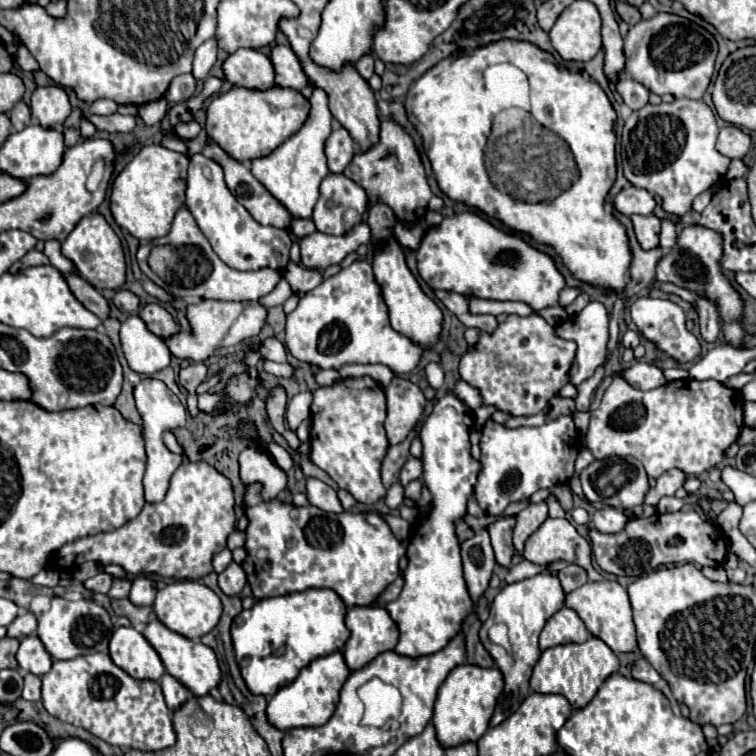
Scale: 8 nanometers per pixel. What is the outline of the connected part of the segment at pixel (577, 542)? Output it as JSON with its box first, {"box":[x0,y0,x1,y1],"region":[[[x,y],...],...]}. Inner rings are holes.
{"box":[523,519,603,581],"region":[[[547,519],[525,543],[523,557],[537,565],[551,561],[569,561],[587,571],[589,581],[601,581],[603,577],[591,565],[591,545],[581,537],[567,519]]]}

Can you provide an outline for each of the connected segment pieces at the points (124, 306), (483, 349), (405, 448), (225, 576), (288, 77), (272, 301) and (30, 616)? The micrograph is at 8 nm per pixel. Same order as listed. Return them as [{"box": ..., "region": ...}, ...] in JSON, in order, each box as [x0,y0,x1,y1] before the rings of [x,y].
[{"box":[113,289,141,313],"region":[[[121,289],[121,291],[117,291],[115,297],[113,297],[113,305],[115,305],[119,311],[123,311],[123,313],[135,313],[135,311],[139,309],[139,305],[141,305],[141,299],[139,299],[135,293]]]},{"box":[459,313,575,417],"region":[[[537,313],[527,317],[509,315],[495,335],[481,333],[477,345],[461,357],[459,373],[463,381],[477,387],[485,405],[495,405],[515,417],[539,413],[551,397],[567,383],[567,371],[575,355],[575,343],[559,339],[553,327]]]},{"box":[381,431,417,489],"region":[[[411,431],[405,441],[401,441],[399,445],[393,445],[389,447],[385,459],[383,459],[383,465],[381,465],[381,479],[383,479],[383,485],[385,489],[389,489],[393,483],[399,481],[399,473],[401,473],[401,467],[403,463],[407,461],[409,457],[409,445],[411,445],[411,439],[415,437],[417,433]]]},{"box":[219,563,247,597],"region":[[[231,563],[223,573],[219,573],[219,587],[225,595],[235,597],[243,591],[247,579],[245,579],[245,571],[241,569],[241,565]]]},{"box":[271,45,309,91],"region":[[[271,45],[271,63],[275,69],[275,83],[281,87],[293,87],[301,91],[309,79],[301,69],[299,59],[287,45]]]},{"box":[259,279,293,307],"region":[[[281,279],[279,281],[279,285],[269,293],[269,295],[265,295],[265,297],[261,297],[259,299],[259,303],[263,303],[265,307],[275,307],[275,305],[281,305],[287,297],[291,297],[293,295],[293,289],[289,287],[289,283],[287,283],[287,279]]]},{"box":[7,611,37,639],"region":[[[23,611],[19,617],[15,617],[15,621],[7,627],[7,637],[15,637],[15,639],[21,639],[21,637],[27,637],[31,633],[35,633],[37,629],[37,617],[35,613],[31,611]]]}]

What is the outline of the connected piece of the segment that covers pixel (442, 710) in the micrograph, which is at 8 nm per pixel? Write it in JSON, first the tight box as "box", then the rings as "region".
{"box":[431,665,503,747],"region":[[[475,665],[455,667],[455,671],[451,671],[451,675],[439,687],[435,701],[435,715],[431,723],[435,727],[439,743],[443,743],[443,747],[457,747],[463,743],[477,741],[489,727],[489,719],[493,715],[501,691],[503,691],[503,675],[497,667],[491,669],[481,669]]]}

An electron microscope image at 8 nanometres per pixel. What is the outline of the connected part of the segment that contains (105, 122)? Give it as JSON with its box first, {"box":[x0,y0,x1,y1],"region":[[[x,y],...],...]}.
{"box":[83,111,135,133],"region":[[[85,111],[83,119],[91,121],[97,127],[97,131],[109,131],[109,133],[113,133],[113,131],[127,133],[127,131],[131,131],[135,127],[135,117],[133,115],[115,113],[115,115],[109,115],[109,117],[101,117],[101,115],[93,115],[93,113]]]}

